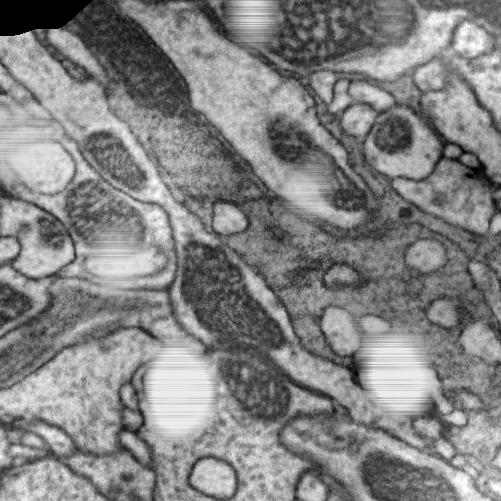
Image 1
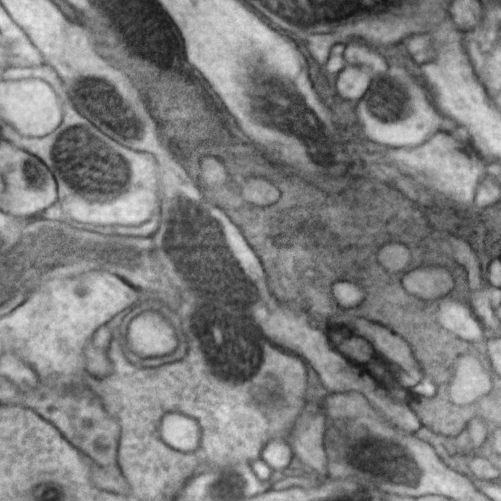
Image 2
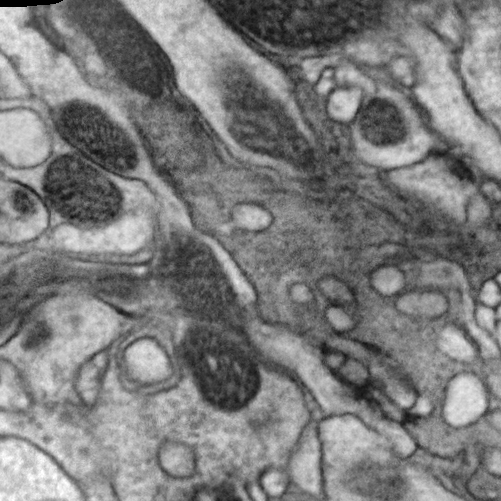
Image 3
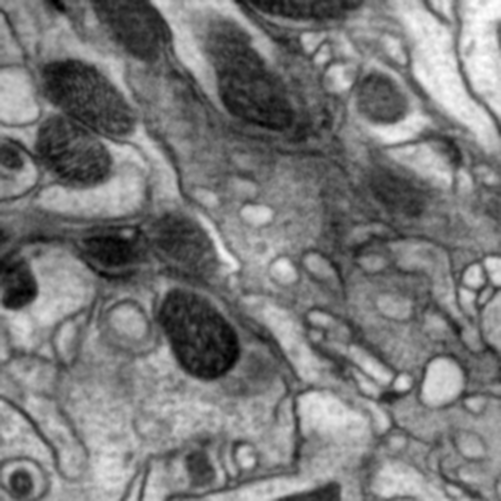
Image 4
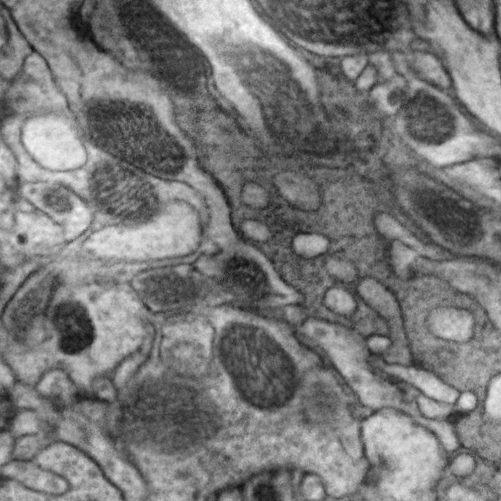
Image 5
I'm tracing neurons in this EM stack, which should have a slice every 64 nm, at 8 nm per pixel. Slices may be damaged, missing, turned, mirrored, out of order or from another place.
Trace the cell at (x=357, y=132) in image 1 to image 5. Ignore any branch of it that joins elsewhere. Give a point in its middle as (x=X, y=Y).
(x=388, y=96)

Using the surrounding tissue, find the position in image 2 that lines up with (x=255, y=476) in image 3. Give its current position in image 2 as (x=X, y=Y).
(x=258, y=450)

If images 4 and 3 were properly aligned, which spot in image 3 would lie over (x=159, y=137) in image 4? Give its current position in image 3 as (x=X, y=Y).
(x=168, y=171)

